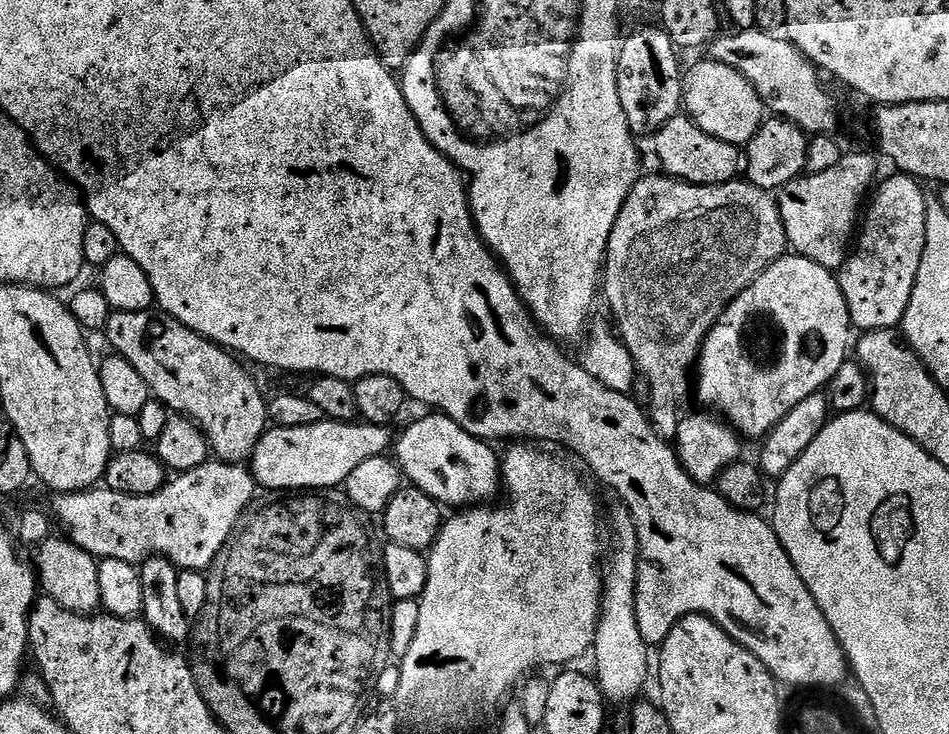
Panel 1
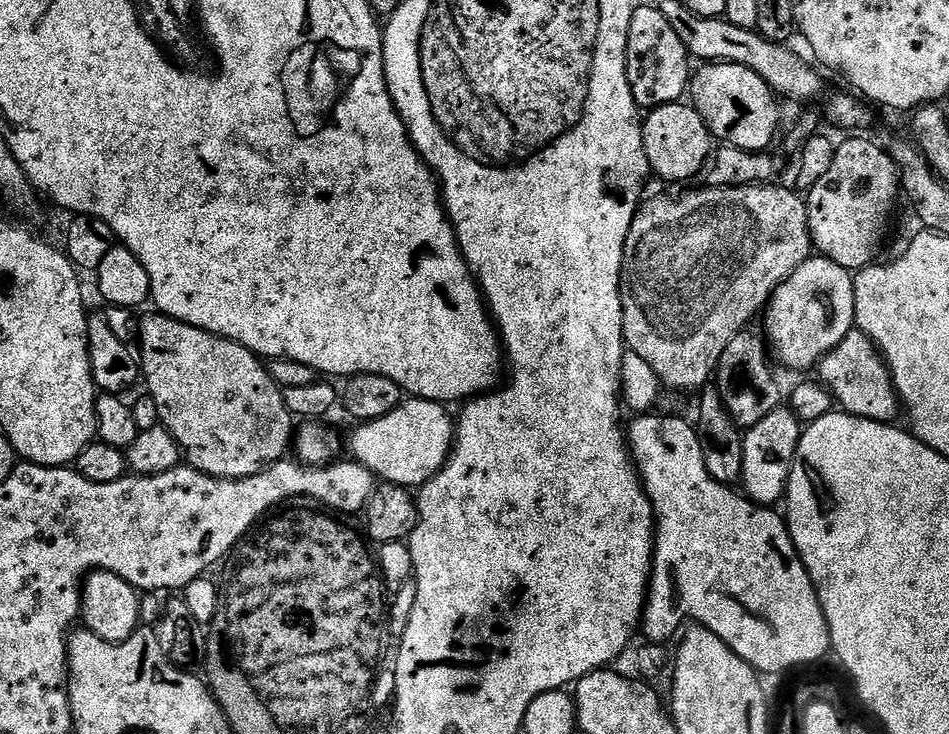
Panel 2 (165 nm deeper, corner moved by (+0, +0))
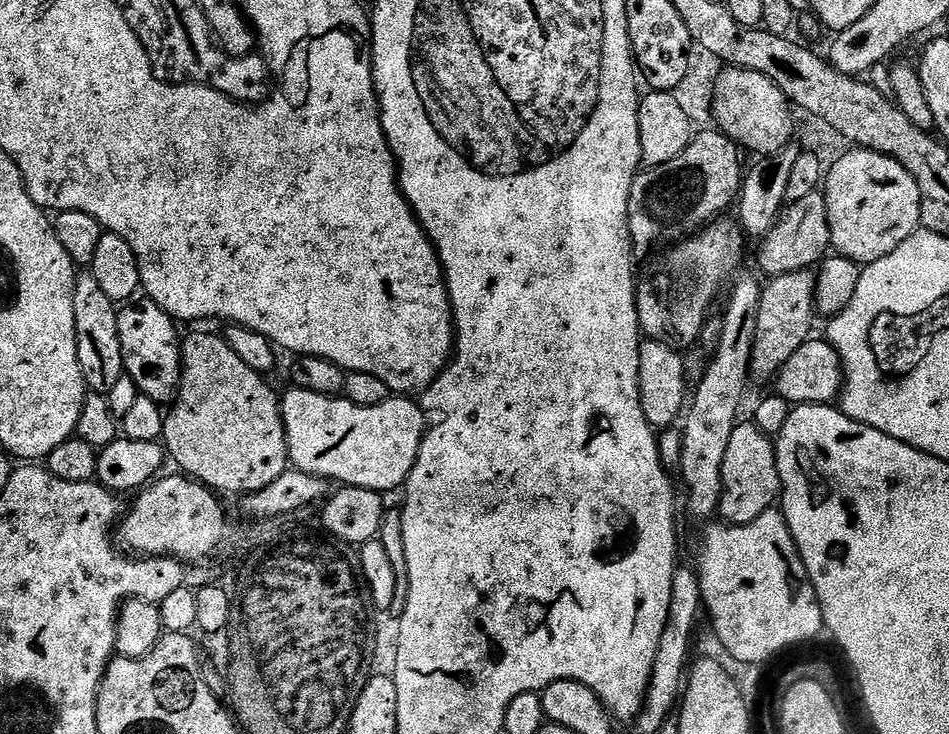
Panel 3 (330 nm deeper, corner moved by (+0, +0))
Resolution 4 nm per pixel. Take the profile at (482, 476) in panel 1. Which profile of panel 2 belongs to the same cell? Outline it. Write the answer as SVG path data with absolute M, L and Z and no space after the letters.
M408 398L399 404L393 412L377 420L370 420L359 425L360 428L352 436L351 459L366 466L385 484L398 484L409 490L419 489L434 474L442 470L448 461L448 455L454 447L454 420L448 417L449 409L443 404L435 404L433 400Z

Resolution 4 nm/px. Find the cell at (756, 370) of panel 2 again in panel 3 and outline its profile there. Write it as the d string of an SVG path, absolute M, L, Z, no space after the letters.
M803 268L790 274L771 277L763 285L762 302L758 306L758 330L754 330L754 346L752 347L751 375L760 380L771 381L786 366L786 361L813 335L812 319L817 319L816 310L816 272Z

